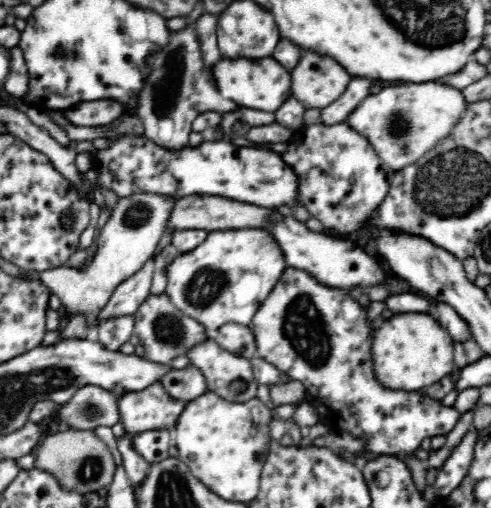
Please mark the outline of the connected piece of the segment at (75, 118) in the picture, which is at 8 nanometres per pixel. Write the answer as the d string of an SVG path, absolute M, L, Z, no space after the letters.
M92 101L66 110L64 118L75 127L107 127L122 114L123 107L116 101Z

